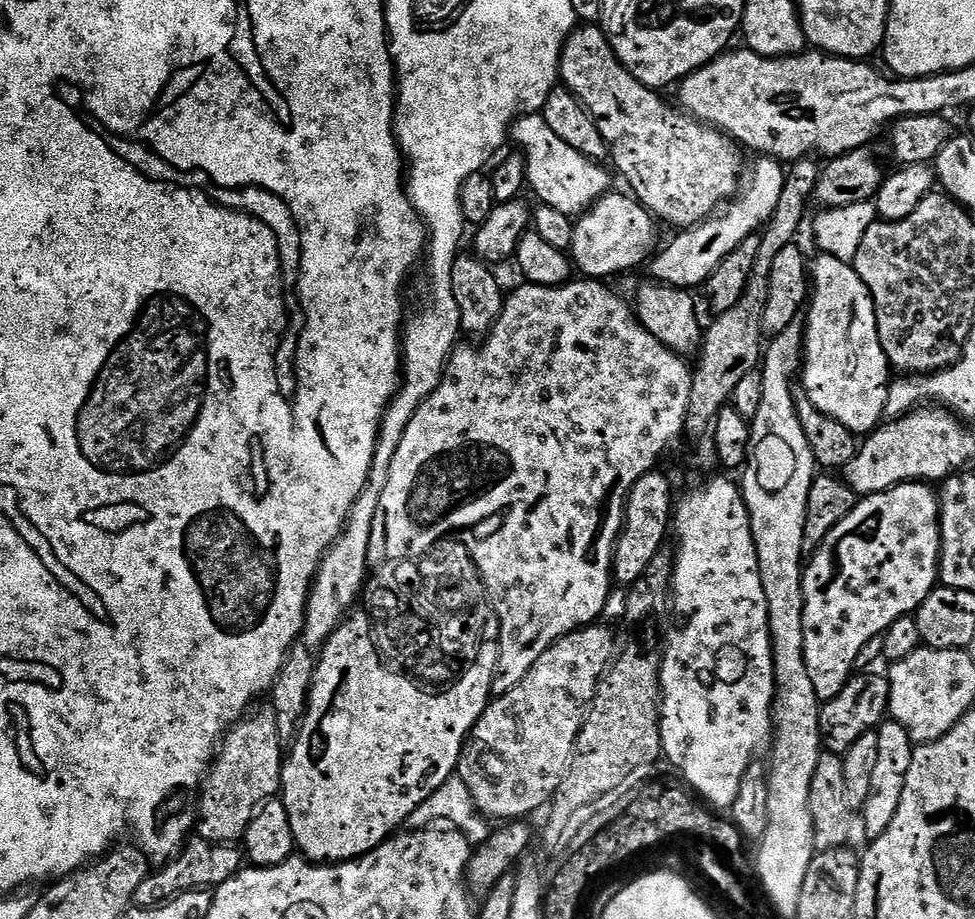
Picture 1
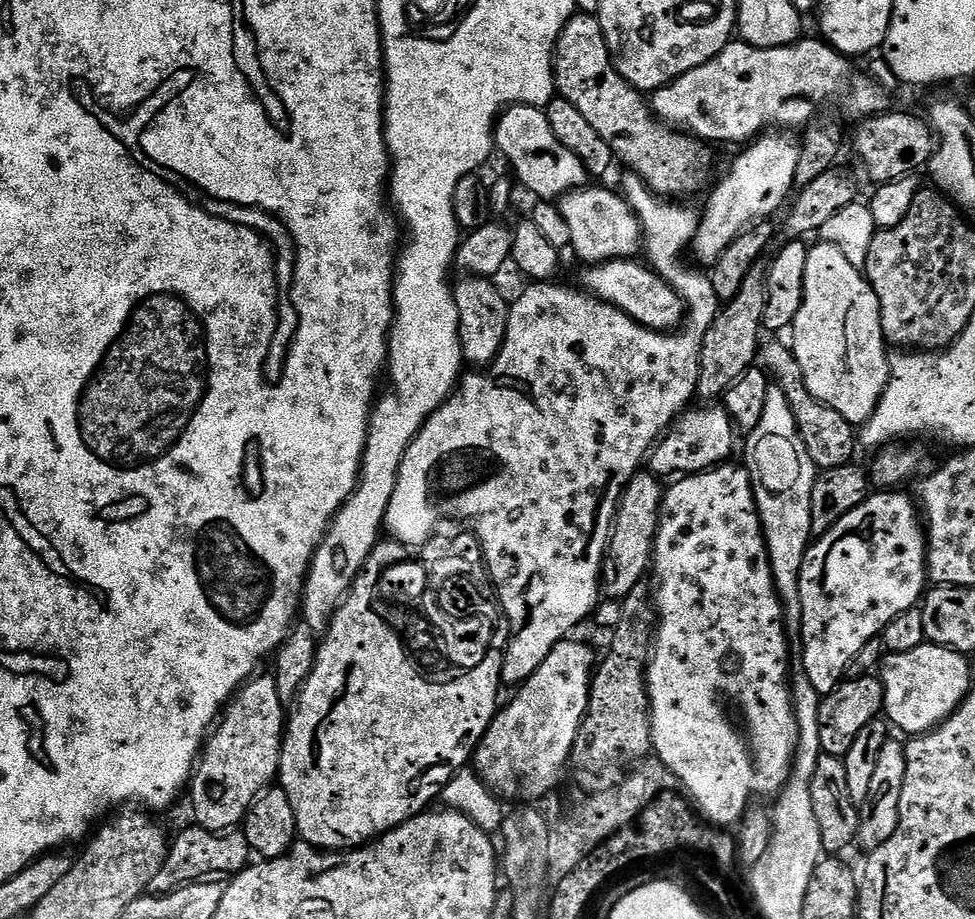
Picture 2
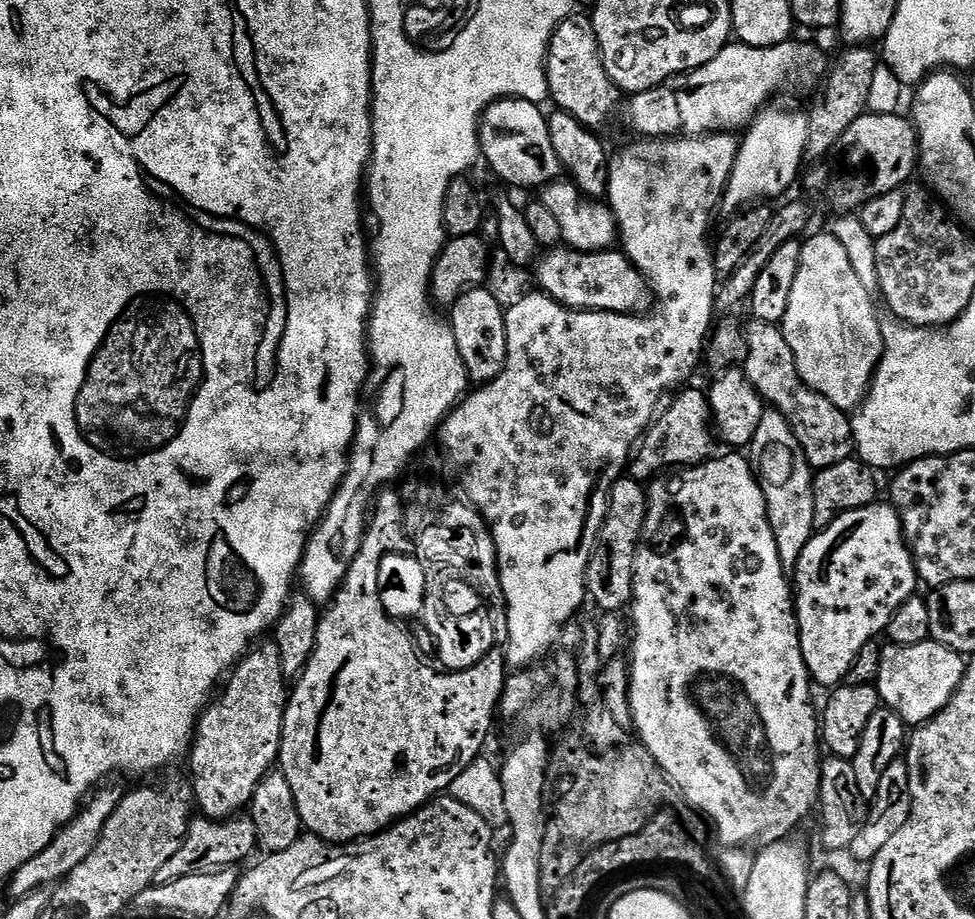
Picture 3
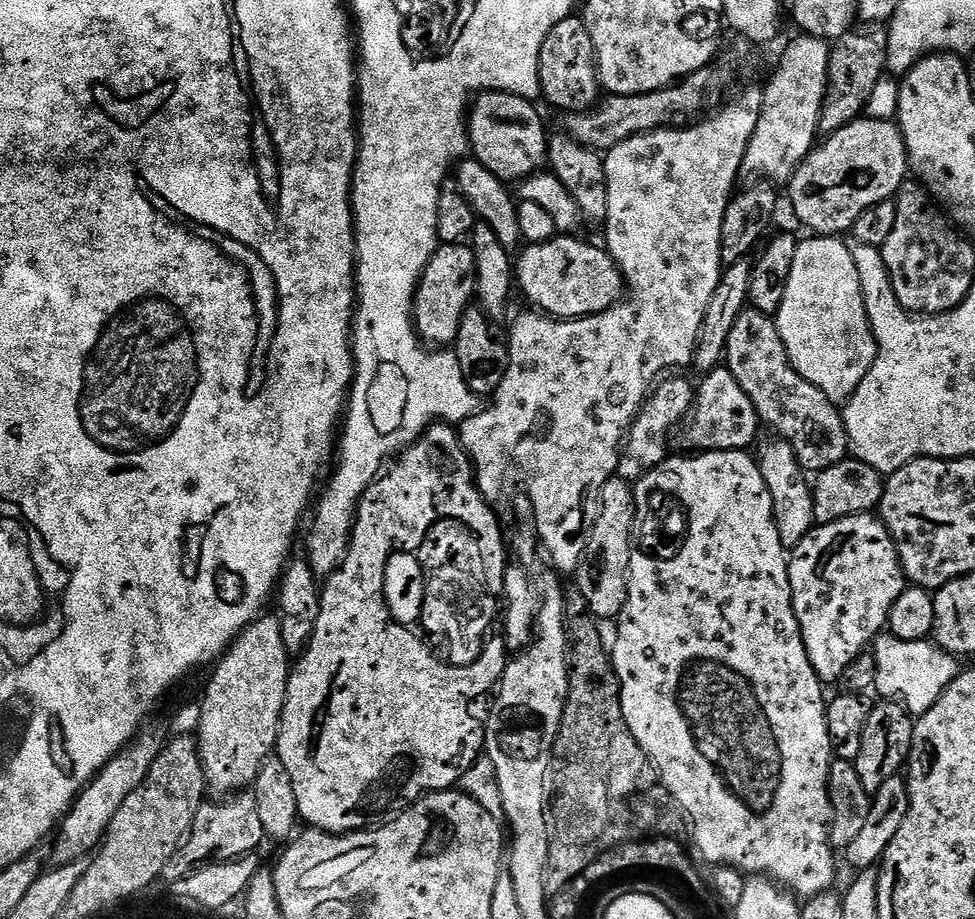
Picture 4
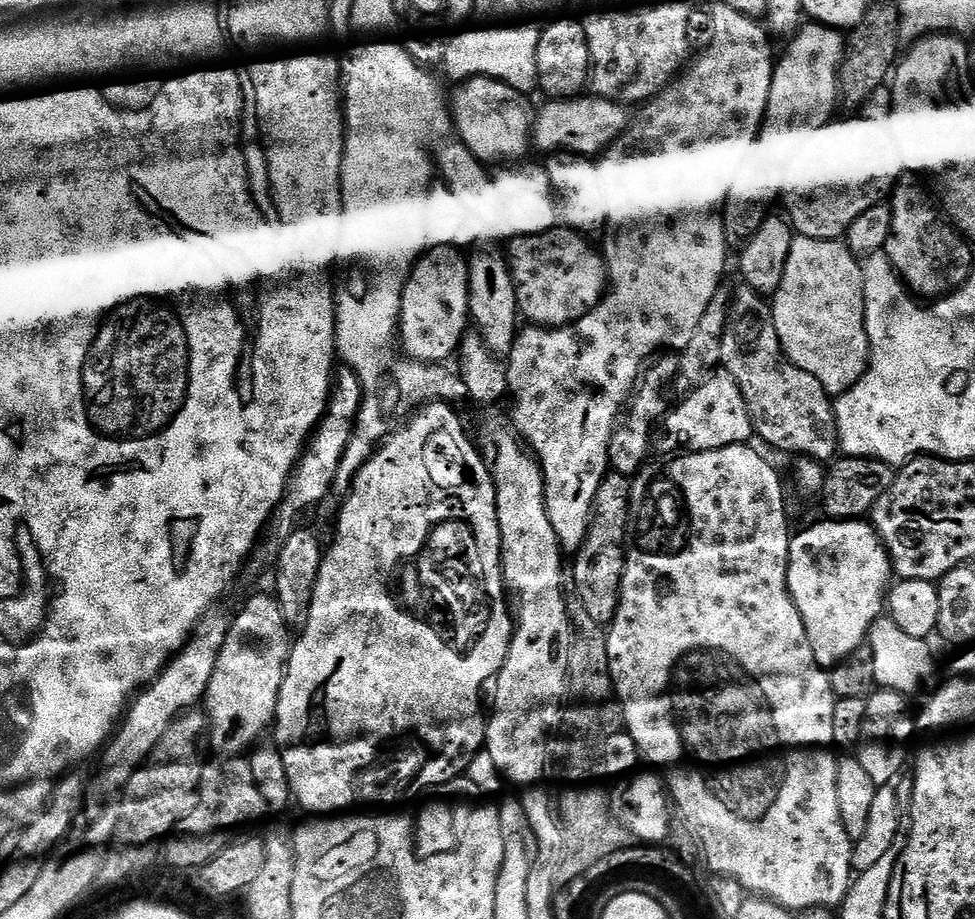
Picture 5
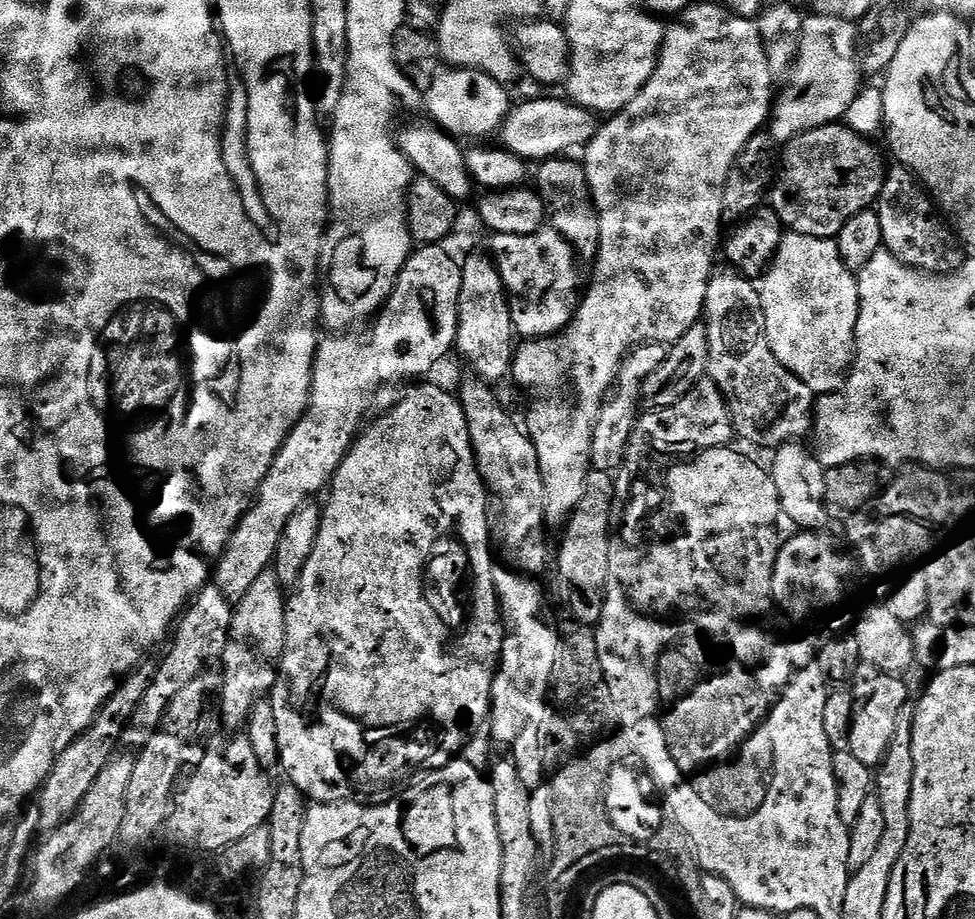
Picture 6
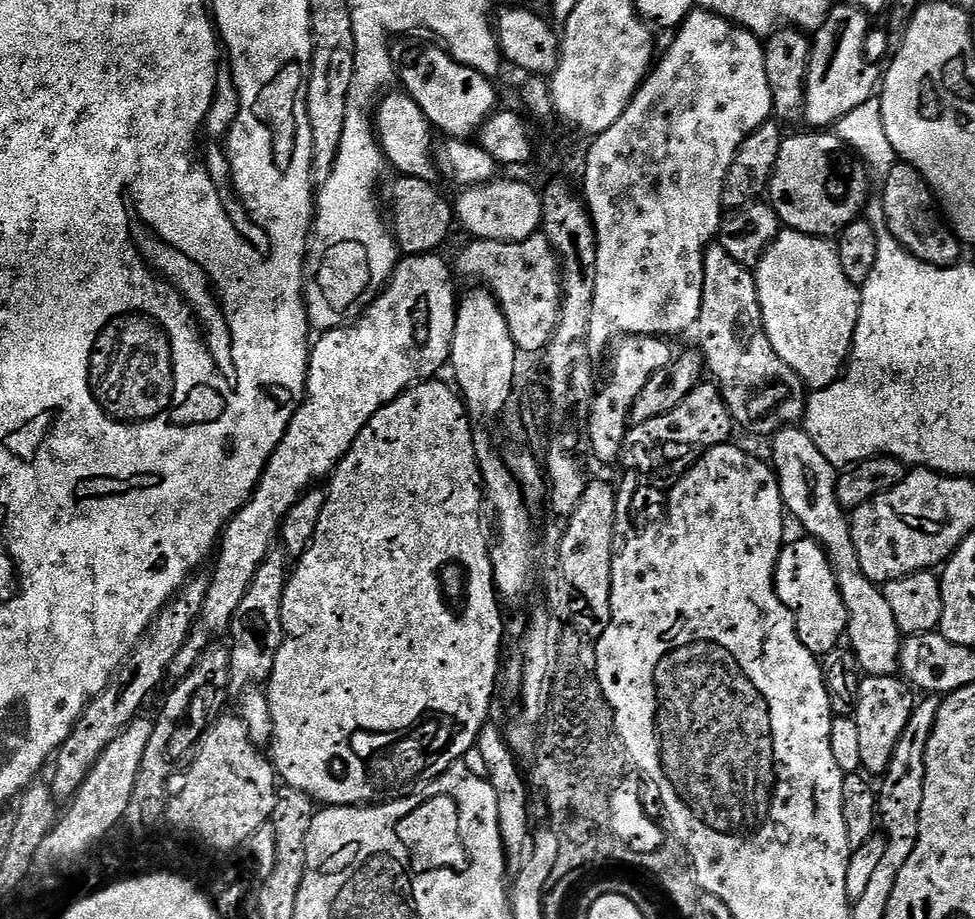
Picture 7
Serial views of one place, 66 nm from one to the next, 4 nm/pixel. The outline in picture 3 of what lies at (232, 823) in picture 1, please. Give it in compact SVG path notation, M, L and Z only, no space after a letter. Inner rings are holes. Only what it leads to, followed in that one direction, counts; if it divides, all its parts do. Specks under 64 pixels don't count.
M274 642L264 643L257 643L244 653L239 664L231 669L227 677L228 685L225 686L220 700L213 699L205 707L196 725L196 734L190 745L190 783L195 807L209 820L226 820L243 813L252 803L254 790L258 790L258 782L262 782L266 773L273 771L280 758L284 711L288 708L290 688L289 685L284 685L286 677L280 669L278 646Z

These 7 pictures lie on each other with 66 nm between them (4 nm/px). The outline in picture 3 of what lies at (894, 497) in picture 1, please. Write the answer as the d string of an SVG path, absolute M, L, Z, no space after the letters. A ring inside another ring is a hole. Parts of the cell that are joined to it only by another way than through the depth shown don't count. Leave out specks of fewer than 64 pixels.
M877 502L850 510L828 528L819 529L806 550L802 550L802 558L798 558L794 569L794 603L802 658L813 681L825 690L845 683L850 666L854 666L854 658L858 658L858 650L887 629L894 610L898 610L902 602L917 595L916 584L918 577L912 550L904 540L900 514L891 503Z

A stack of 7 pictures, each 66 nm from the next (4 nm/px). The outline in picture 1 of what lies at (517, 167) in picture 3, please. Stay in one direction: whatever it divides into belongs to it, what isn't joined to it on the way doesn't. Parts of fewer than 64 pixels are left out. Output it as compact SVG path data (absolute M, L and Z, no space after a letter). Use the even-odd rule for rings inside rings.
M521 115L513 123L510 136L520 143L519 151L527 161L527 187L536 191L543 207L562 210L562 214L579 218L603 196L607 196L613 187L605 165L588 160L586 154L578 154L574 146L566 146L566 142L562 142L562 138L558 138L558 134L546 126L543 115Z

